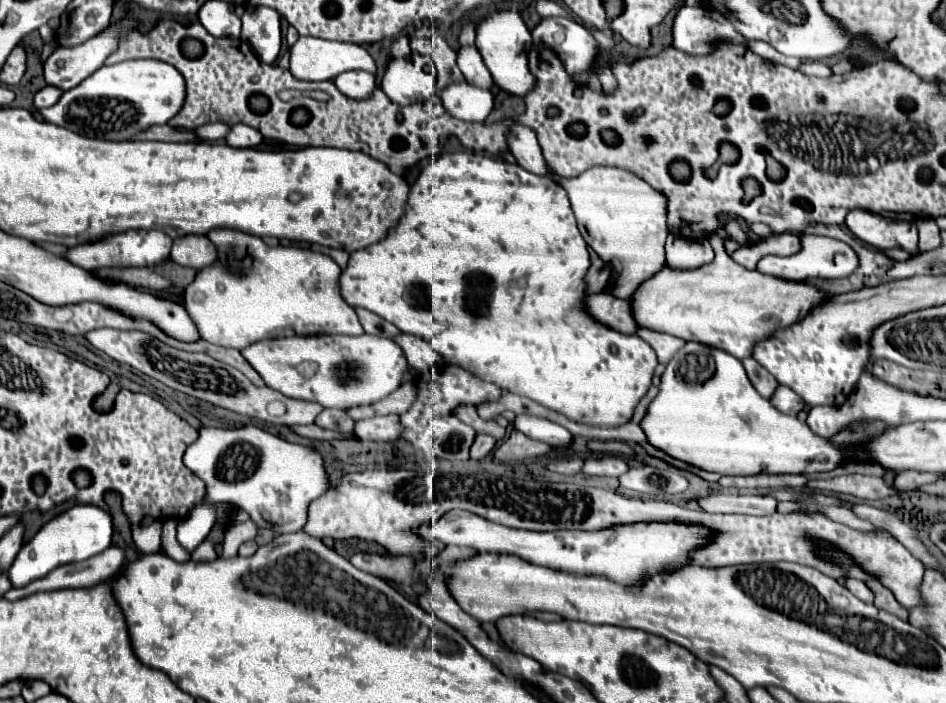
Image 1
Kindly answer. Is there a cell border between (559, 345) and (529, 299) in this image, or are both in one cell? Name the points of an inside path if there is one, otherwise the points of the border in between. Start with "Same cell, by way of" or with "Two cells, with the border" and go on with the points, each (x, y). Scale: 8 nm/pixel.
Same cell, by way of (554, 337), (546, 333), (525, 319)

